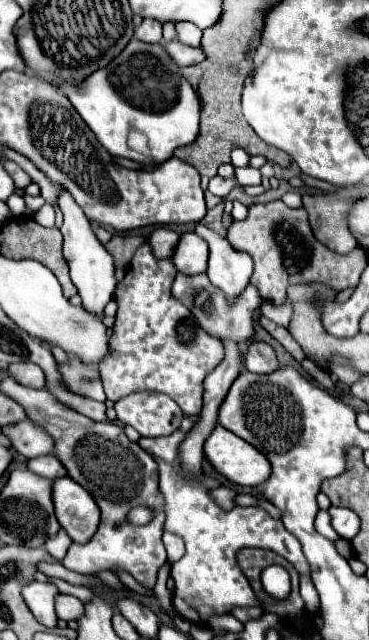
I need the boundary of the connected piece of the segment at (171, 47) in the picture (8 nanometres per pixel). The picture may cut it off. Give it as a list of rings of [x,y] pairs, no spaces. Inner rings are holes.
[[[166,42],[162,44],[164,50],[168,52],[168,56],[176,62],[178,68],[182,66],[192,66],[192,64],[198,64],[204,60],[202,56],[202,50],[200,48],[190,48],[190,46],[184,46],[180,42]]]

